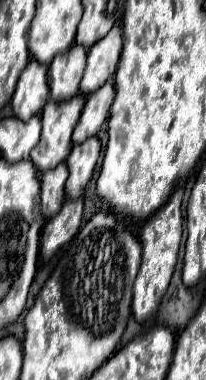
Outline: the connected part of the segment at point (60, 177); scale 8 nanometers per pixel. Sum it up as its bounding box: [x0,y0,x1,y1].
[42,163,68,217]

